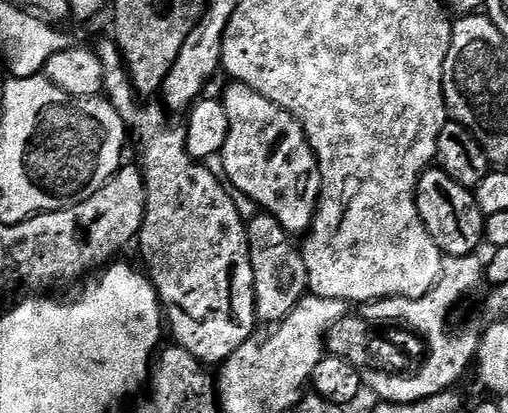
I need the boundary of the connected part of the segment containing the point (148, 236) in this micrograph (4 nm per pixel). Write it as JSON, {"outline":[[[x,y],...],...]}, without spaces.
{"outline":[[[108,39],[102,42],[100,46],[95,46],[94,52],[100,57],[104,72],[103,96],[124,120],[127,132],[131,136],[133,133],[140,140],[139,164],[144,175],[146,203],[144,222],[138,234],[138,246],[140,245],[140,253],[144,256],[143,268],[156,294],[160,296],[167,328],[168,325],[172,328],[171,340],[190,351],[190,355],[204,362],[205,366],[219,366],[227,361],[230,355],[234,355],[234,351],[238,351],[242,343],[253,340],[255,333],[252,332],[258,328],[254,267],[250,263],[246,217],[240,214],[235,201],[237,198],[230,192],[229,186],[219,176],[216,178],[207,169],[207,164],[189,155],[185,134],[181,130],[179,133],[172,126],[165,106],[160,103],[145,103],[138,96],[128,77],[128,69],[124,66],[124,56],[120,54],[115,40]]]}

